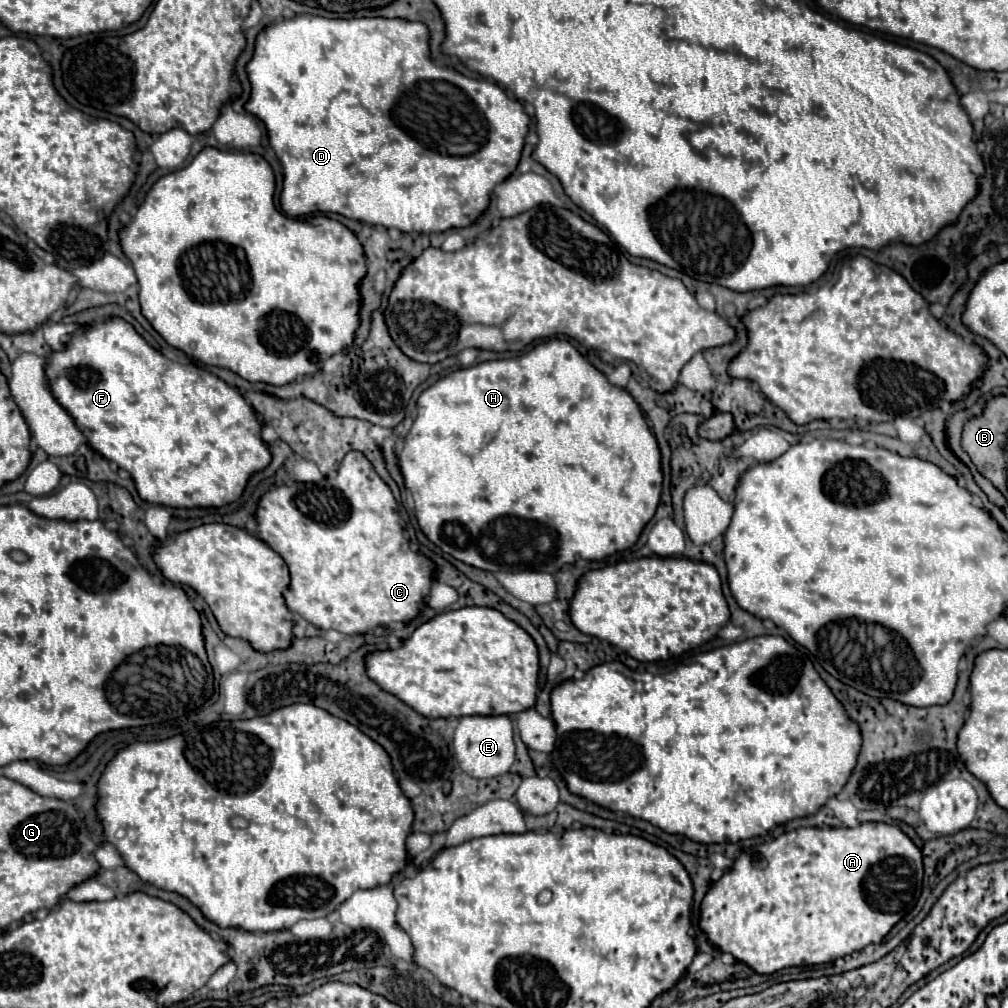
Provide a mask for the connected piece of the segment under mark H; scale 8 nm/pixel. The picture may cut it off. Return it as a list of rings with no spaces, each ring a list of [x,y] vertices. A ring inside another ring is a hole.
[[[552,338],[534,346],[526,356],[516,356],[508,360],[480,362],[470,368],[460,368],[448,376],[436,380],[418,398],[418,416],[412,428],[404,436],[404,446],[398,456],[398,466],[404,476],[406,488],[412,492],[416,502],[416,520],[426,534],[426,538],[438,546],[442,552],[454,556],[456,560],[476,566],[488,572],[500,570],[538,570],[538,572],[558,572],[562,564],[572,564],[576,560],[600,560],[616,550],[622,552],[630,548],[648,520],[654,516],[660,492],[662,492],[662,470],[660,470],[660,450],[654,434],[650,432],[646,418],[634,398],[608,382],[608,378],[596,370],[568,340]]]

